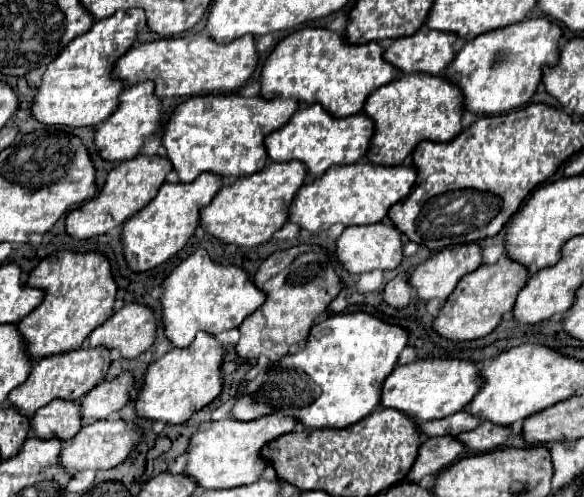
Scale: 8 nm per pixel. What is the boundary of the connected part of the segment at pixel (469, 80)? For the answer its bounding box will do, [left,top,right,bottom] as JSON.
[443,18,563,112]

